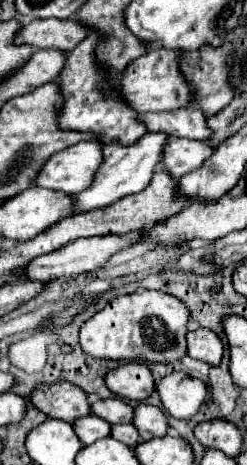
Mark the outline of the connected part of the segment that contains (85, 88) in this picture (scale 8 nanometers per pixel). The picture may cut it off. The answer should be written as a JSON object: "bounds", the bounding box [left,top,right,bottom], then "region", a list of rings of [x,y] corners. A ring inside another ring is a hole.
{"bounds":[59,36,147,144],"region":[[[87,36],[73,52],[67,54],[67,64],[59,76],[65,96],[59,126],[65,130],[95,132],[99,134],[99,142],[119,140],[121,144],[133,144],[147,132],[147,128],[145,124],[141,124],[141,120],[137,120],[139,112],[133,110],[131,104],[127,104],[117,84],[111,84],[113,74],[97,72],[97,64],[93,64],[93,44],[97,44],[97,36]]]}

